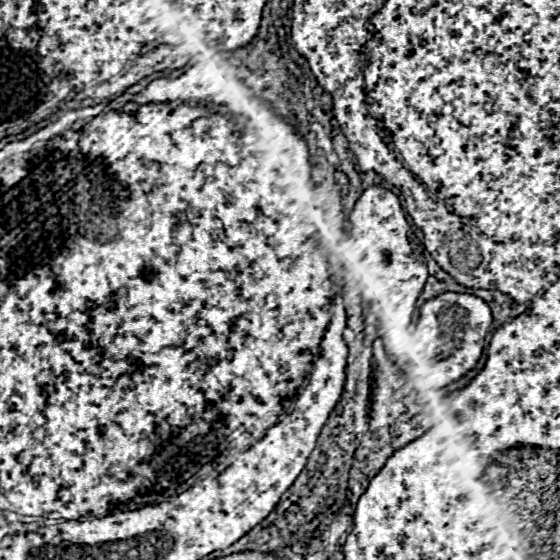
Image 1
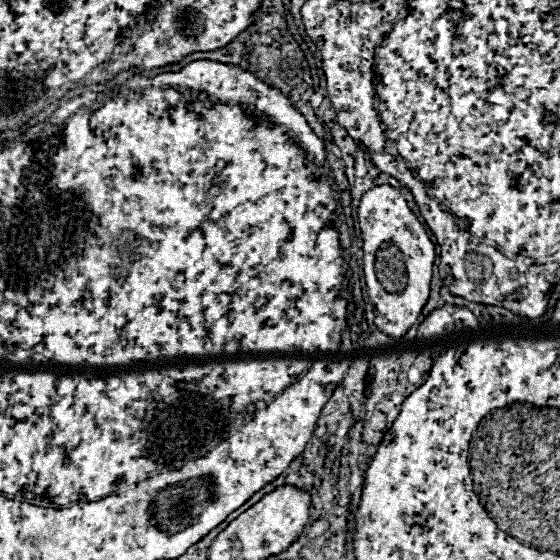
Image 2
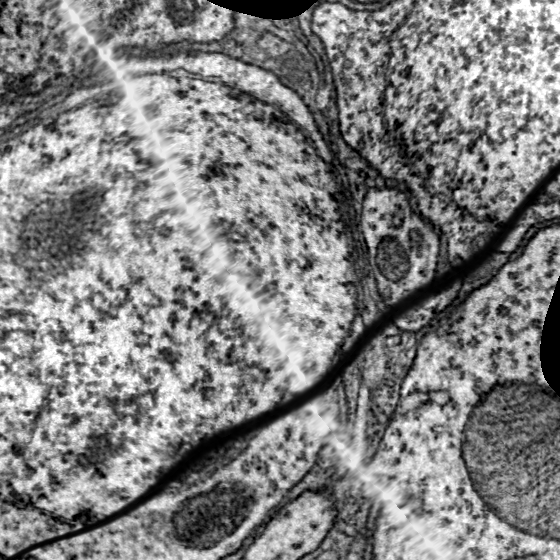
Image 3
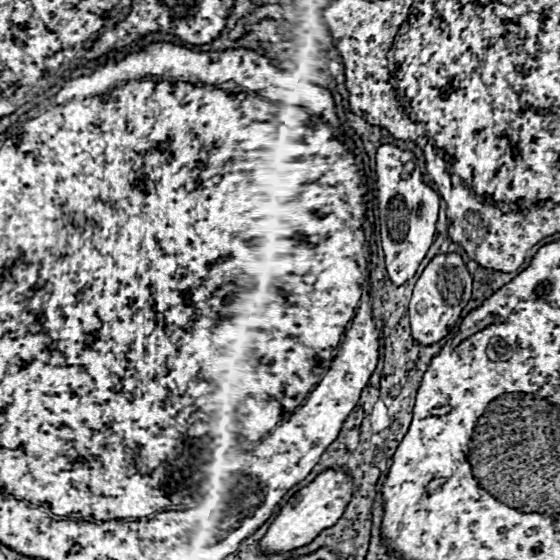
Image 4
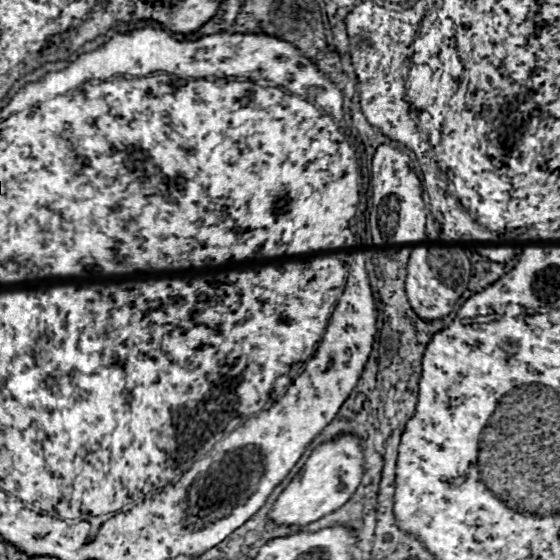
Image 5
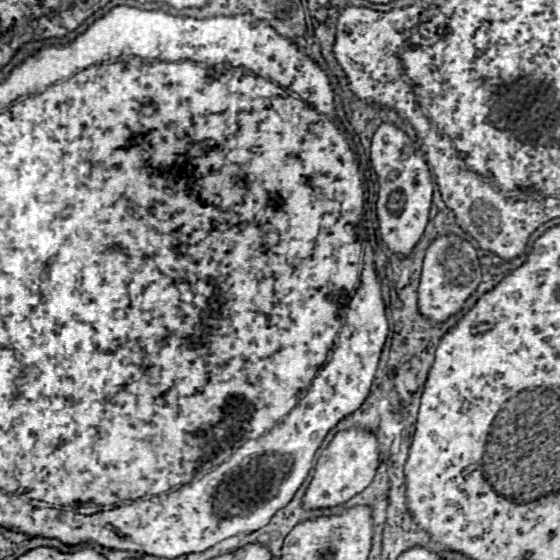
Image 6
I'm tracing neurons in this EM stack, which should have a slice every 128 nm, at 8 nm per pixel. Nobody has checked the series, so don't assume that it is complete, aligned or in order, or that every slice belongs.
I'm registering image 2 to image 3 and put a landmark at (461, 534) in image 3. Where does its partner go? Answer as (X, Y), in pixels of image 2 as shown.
(460, 536)

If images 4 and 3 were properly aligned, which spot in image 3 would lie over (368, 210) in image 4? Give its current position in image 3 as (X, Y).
(359, 241)

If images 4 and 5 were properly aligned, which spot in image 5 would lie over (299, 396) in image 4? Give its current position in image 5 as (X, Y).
(288, 373)

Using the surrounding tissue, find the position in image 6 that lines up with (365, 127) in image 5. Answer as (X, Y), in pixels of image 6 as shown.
(355, 126)

